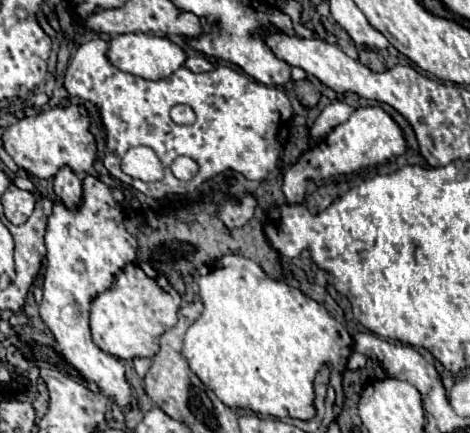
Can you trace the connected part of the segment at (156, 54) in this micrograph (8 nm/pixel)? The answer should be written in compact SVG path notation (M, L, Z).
M126 33L126 35L116 35L110 41L108 59L120 71L126 71L130 75L138 75L142 79L158 81L158 79L166 79L174 71L178 71L186 61L186 53L166 37L158 37L152 33Z

